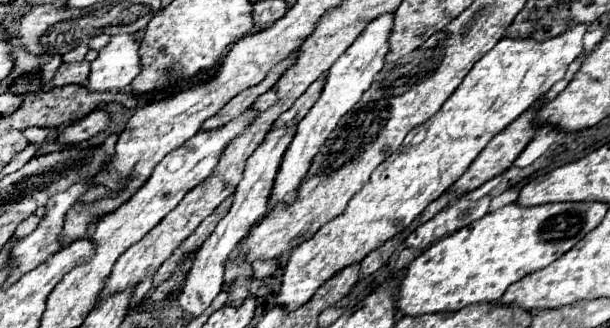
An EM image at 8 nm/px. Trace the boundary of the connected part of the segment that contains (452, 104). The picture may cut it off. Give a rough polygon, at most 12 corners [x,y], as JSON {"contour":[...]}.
{"contour":[[502,37],[346,211],[292,249],[298,309],[454,185],[582,55]]}

